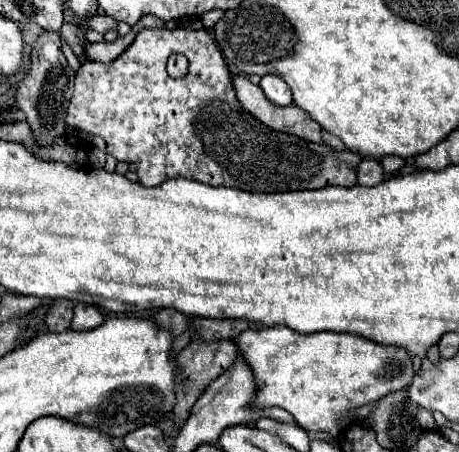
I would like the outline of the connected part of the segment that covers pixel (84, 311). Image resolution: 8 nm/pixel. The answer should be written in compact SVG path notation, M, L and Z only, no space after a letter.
M78 303L74 307L74 319L72 319L72 329L74 331L86 331L86 329L94 329L104 321L102 313L94 307L94 305L86 305L86 303Z

